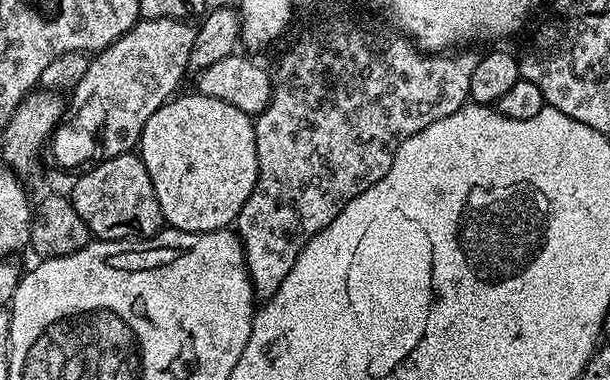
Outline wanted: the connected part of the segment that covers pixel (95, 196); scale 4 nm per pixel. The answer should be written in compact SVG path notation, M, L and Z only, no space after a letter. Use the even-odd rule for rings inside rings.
M138 153L113 156L104 162L94 163L79 176L75 187L69 191L69 197L77 208L77 216L85 220L96 239L130 242L146 240L159 233L164 225L163 213L157 204L157 192L153 192L153 180L149 180L149 172Z

